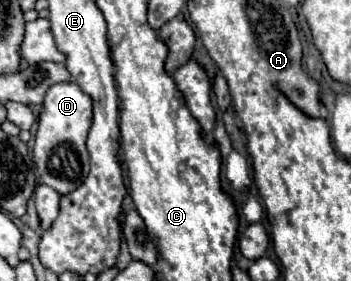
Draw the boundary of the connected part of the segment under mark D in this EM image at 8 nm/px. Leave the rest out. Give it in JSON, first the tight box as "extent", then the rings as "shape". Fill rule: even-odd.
{"extent":[32,82,94,194],"shape":[[[74,82],[54,84],[46,92],[38,116],[38,130],[34,136],[32,158],[40,182],[52,186],[60,194],[68,194],[76,190],[88,176],[90,156],[88,156],[86,140],[92,126],[92,112],[94,112],[92,98]]]}

